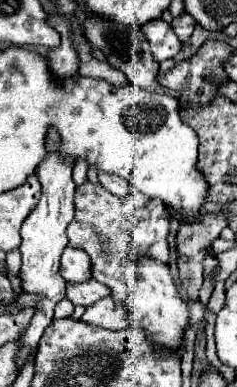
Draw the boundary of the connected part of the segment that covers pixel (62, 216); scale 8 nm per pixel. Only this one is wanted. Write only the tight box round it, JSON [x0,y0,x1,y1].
[16,131,76,371]

